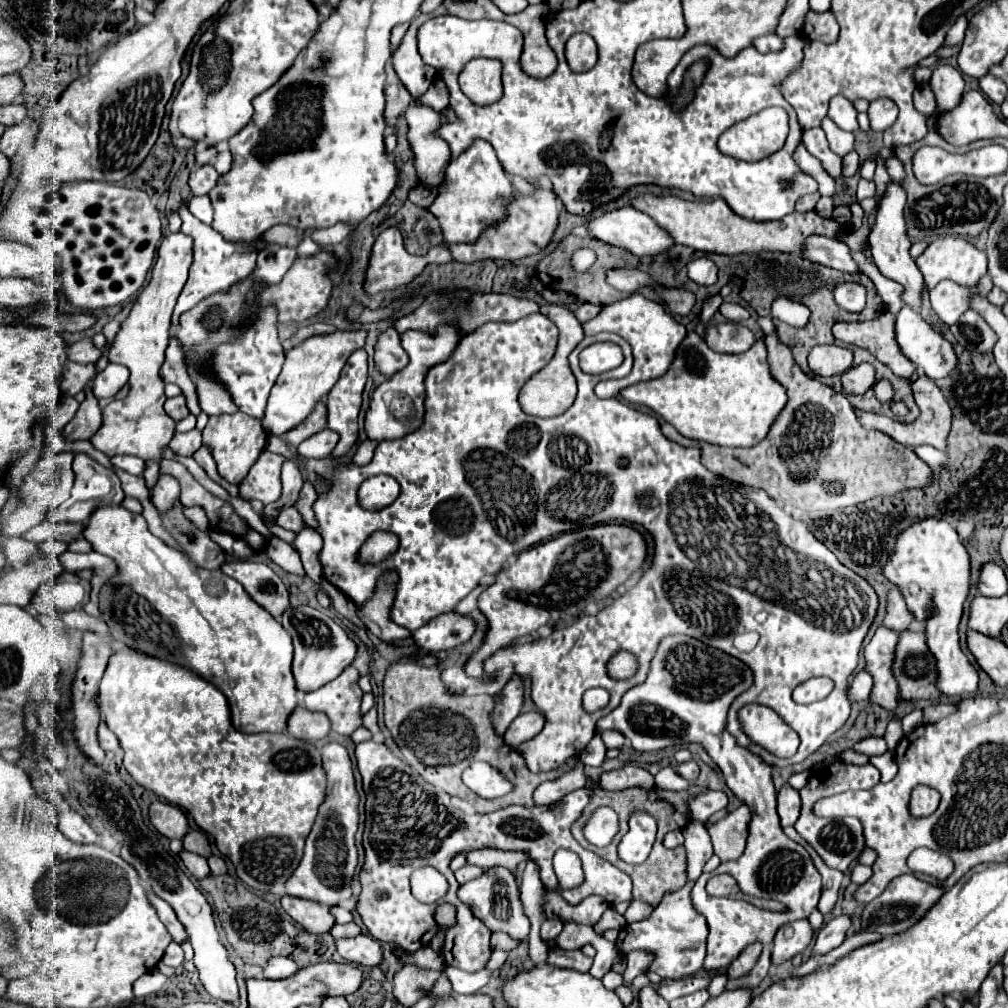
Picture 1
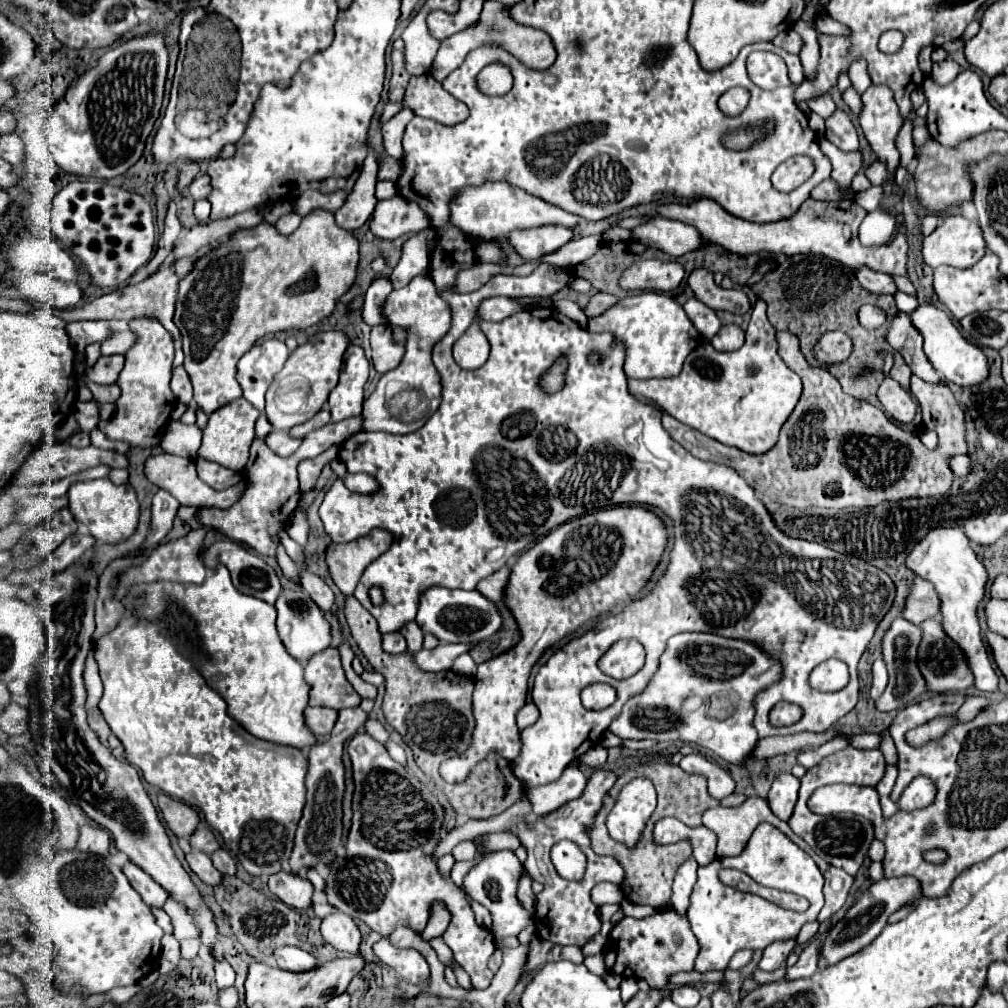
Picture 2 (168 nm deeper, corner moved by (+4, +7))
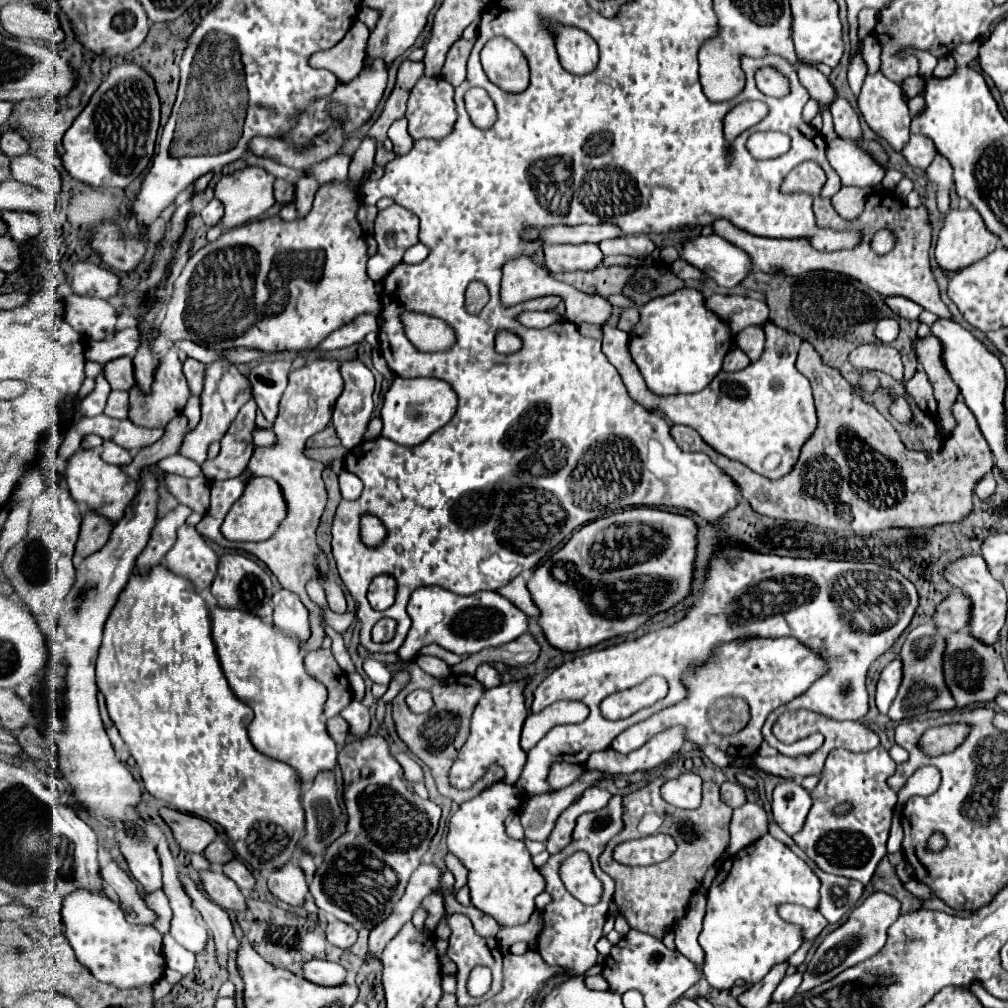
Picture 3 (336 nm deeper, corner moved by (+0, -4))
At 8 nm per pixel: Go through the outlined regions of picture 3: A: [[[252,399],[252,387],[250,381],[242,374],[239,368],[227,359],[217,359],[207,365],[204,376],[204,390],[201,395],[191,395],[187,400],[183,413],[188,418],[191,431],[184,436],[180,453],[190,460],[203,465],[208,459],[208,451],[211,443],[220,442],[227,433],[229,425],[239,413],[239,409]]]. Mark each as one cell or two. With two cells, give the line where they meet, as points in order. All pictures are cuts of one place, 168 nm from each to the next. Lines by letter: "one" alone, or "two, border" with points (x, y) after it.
A: two, border (200, 395), (199, 420), (193, 429)

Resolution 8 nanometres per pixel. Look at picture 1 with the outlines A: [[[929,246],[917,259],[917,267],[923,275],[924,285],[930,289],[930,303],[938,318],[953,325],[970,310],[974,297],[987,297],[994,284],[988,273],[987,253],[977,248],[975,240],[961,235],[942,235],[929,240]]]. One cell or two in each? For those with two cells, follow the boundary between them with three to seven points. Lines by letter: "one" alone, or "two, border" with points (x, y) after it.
A: two, border (987, 273), (971, 285), (963, 285), (951, 279), (943, 279), (930, 289)

